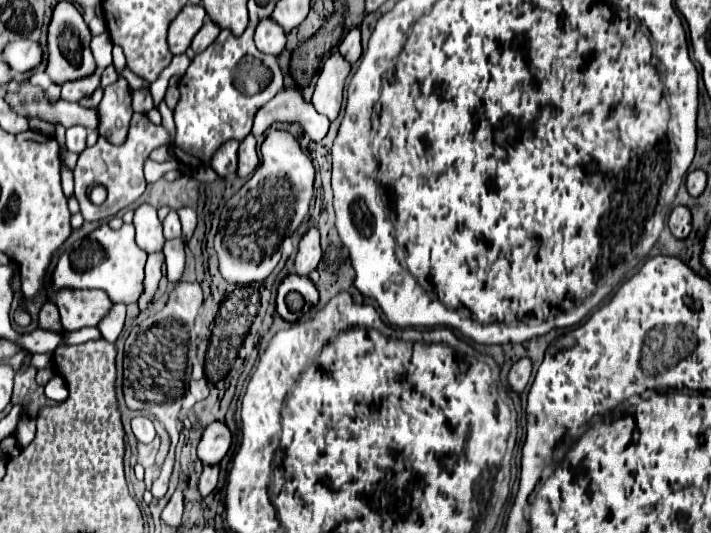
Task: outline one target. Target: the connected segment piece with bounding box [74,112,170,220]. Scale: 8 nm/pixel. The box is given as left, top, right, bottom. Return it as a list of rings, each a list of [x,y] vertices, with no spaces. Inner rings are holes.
[[[136,112],[132,114],[132,124],[128,128],[128,136],[124,144],[116,146],[104,140],[104,136],[98,136],[98,142],[80,154],[78,164],[74,168],[74,182],[76,182],[74,194],[80,202],[80,212],[84,220],[106,220],[110,216],[116,216],[116,212],[120,212],[122,208],[132,206],[146,188],[142,166],[148,160],[150,152],[160,146],[170,146],[170,132],[164,126],[152,124],[146,114],[136,114]],[[94,184],[102,184],[108,192],[104,204],[100,206],[94,206],[87,198],[86,190]]]

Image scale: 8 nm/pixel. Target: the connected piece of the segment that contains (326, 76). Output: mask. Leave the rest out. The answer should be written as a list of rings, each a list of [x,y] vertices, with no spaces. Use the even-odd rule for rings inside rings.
[[[334,48],[318,70],[318,82],[312,96],[314,108],[328,116],[328,120],[336,120],[342,108],[342,90],[348,74],[348,62],[340,56],[338,48]]]

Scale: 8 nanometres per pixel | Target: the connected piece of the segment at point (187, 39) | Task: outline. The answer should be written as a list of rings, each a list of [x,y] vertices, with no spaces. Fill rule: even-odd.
[[[186,4],[168,28],[168,48],[172,54],[184,54],[204,24],[206,10],[200,4]]]

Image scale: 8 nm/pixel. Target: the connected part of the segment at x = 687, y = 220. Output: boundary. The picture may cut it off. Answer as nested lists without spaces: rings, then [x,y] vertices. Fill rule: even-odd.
[[[674,206],[668,218],[668,228],[676,238],[686,238],[692,228],[692,216],[686,206]]]

